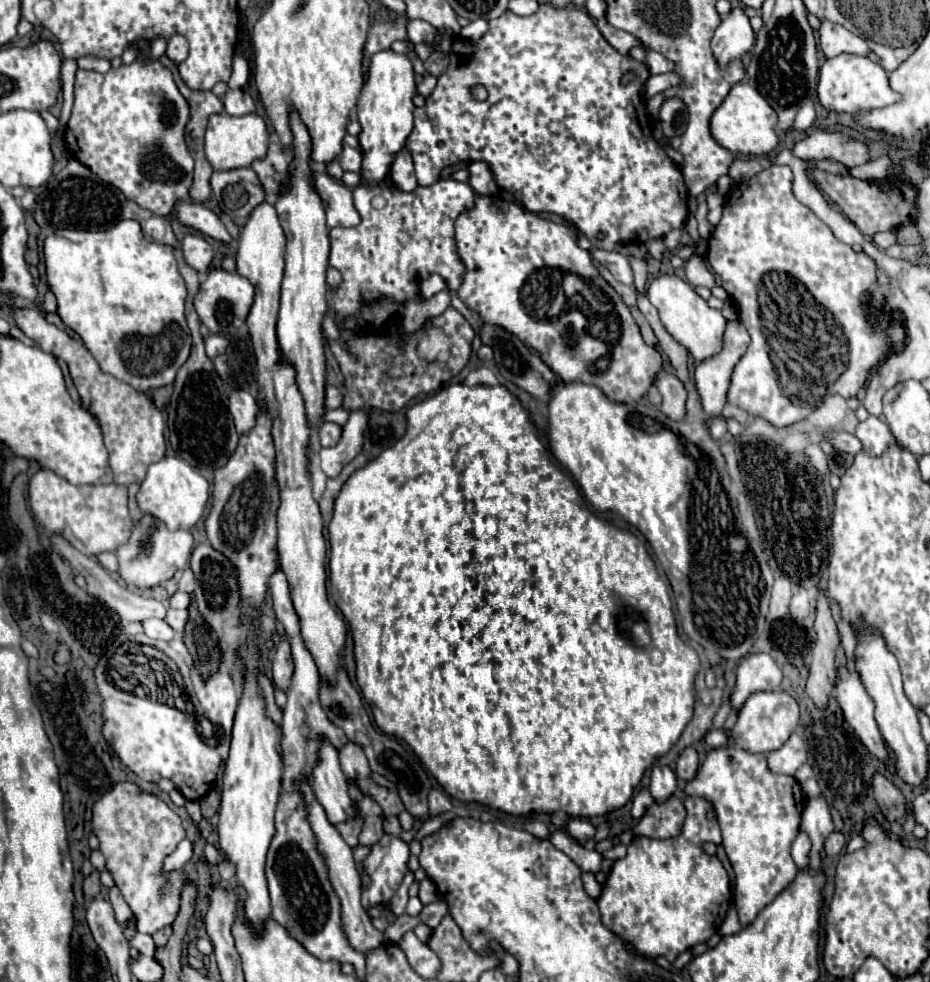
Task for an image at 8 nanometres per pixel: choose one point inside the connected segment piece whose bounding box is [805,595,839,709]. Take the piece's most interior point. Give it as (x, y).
(822, 674)

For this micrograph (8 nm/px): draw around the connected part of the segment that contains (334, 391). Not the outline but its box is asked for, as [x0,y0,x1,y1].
[325,387,343,409]

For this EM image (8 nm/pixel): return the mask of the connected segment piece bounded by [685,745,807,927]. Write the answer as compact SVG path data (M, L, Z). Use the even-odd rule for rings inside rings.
M735 745L711 749L695 779L685 787L685 795L707 799L719 815L723 847L735 871L735 907L743 927L747 927L797 875L791 843L799 833L807 799L801 787L797 799L795 787L795 777L769 771L763 753L749 753Z

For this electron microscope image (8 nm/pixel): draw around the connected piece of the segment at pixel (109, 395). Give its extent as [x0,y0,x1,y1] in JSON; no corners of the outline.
[11,307,165,485]

